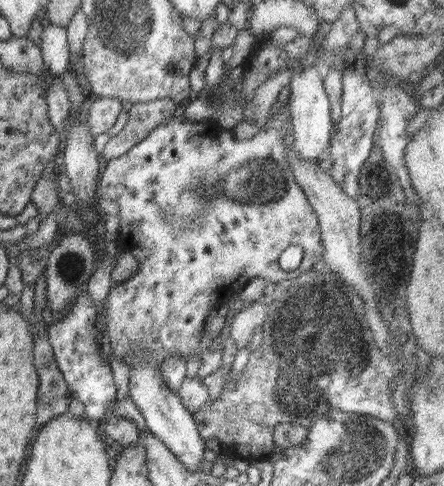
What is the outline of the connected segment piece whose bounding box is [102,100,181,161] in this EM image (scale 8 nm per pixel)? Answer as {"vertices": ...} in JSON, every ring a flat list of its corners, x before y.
{"vertices":[[172,100,132,103,128,124,120,134,110,137,103,149,102,159,107,161,126,154,136,143,148,137,152,130,174,117,180,108]]}

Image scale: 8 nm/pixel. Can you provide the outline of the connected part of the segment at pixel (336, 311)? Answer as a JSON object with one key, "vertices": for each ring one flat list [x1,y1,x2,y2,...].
{"vertices":[[326,267,323,270,324,272,322,272,322,270,303,272,292,279,290,286,286,286,286,284,280,281,276,283,276,286,272,286,272,290,264,290,263,296,260,297,258,301,271,302,273,307,269,312,266,322,263,324,264,328,262,334,260,334,260,348,249,354,248,364,242,372,241,377,238,377,231,385,226,381,217,398,213,401,209,398,200,410,192,414,198,429,198,434,200,434,204,440,214,438,214,440,218,440,222,449,228,454,239,457,240,459,255,461,272,457,272,448,275,446,273,442,273,428,280,423,296,423,309,429,315,423,315,420,328,416,329,411,333,408,346,413,368,415,383,421,392,422,396,418,394,403,392,403,390,399,390,385,395,376,396,364,377,348,377,344,372,338,372,332,370,332,368,324,366,324,366,318,364,318,364,302,360,300,360,296,358,296,348,284,344,284,336,274,332,274,332,269]]}

